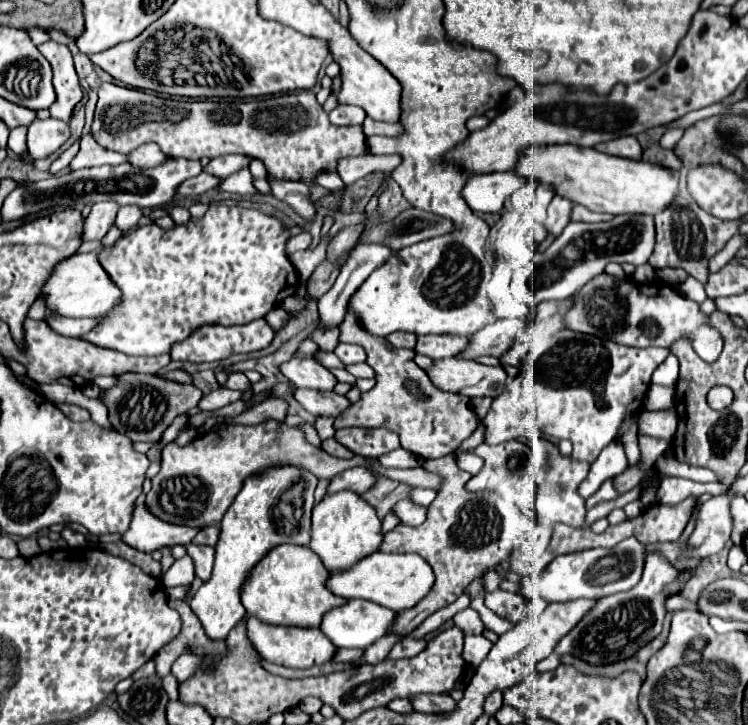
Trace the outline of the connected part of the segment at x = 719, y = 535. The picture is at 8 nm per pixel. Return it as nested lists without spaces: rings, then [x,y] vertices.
[[[712,496],[708,502],[700,506],[696,526],[690,538],[682,546],[682,554],[688,558],[704,560],[718,554],[732,532],[732,516],[730,516],[730,498],[728,496]]]

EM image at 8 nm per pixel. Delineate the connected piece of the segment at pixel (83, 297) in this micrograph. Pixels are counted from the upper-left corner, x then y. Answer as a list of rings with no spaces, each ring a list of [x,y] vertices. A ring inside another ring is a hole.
[[[96,252],[74,254],[68,260],[58,262],[50,278],[42,286],[40,294],[44,296],[46,308],[50,312],[56,312],[58,316],[66,318],[98,318],[104,312],[110,312],[116,300],[120,300],[120,290],[116,288],[116,284],[112,284],[112,280],[108,280],[108,274],[100,266]]]

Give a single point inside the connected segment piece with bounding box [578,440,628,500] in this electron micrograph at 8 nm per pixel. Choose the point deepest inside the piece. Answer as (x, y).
(611, 462)

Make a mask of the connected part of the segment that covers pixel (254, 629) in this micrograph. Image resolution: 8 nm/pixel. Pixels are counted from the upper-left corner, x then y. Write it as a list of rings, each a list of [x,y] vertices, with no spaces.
[[[246,614],[244,618],[246,618],[246,634],[248,634],[252,646],[256,648],[256,652],[262,658],[266,658],[272,664],[280,664],[280,666],[288,666],[288,668],[310,668],[310,666],[330,662],[336,652],[334,644],[326,636],[322,636],[322,632],[318,628],[274,626],[274,624],[260,622],[252,614]]]

